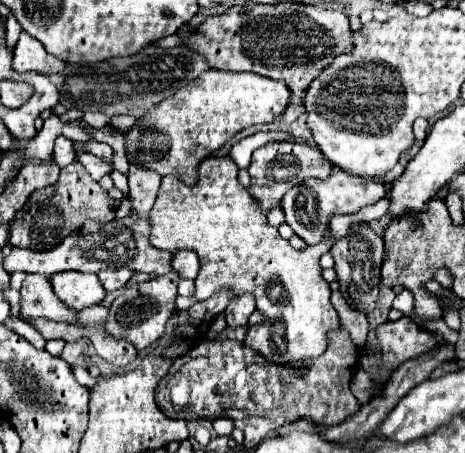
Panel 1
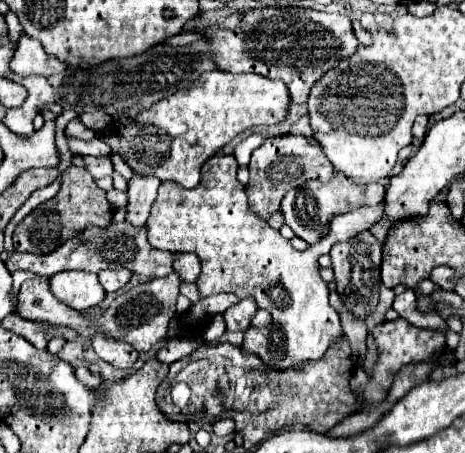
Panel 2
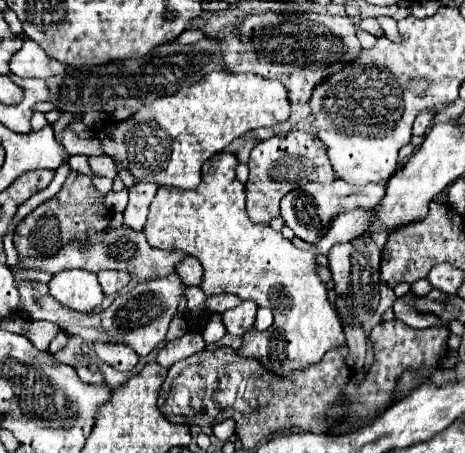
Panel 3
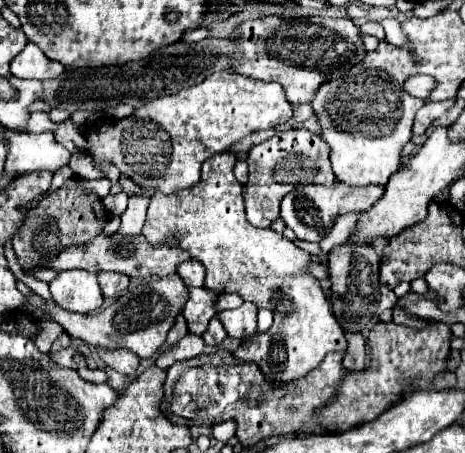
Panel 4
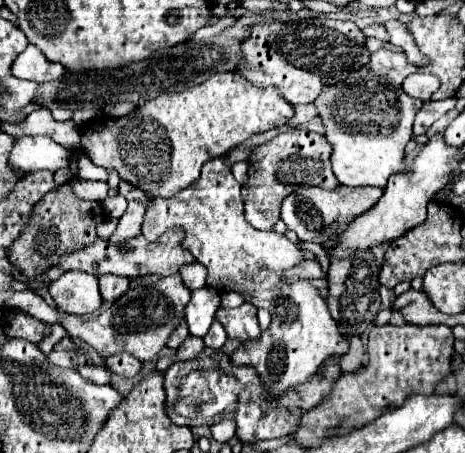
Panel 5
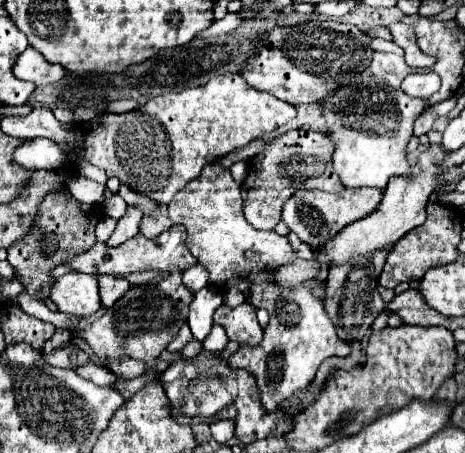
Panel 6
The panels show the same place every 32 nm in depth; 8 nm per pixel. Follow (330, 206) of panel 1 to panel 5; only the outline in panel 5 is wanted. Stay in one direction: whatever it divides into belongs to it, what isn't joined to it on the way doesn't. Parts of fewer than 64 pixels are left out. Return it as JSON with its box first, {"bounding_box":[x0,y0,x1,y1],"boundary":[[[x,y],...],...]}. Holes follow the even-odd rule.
{"bounding_box":[282,186,380,244],"boundary":[[[304,186],[304,188],[296,188],[296,192],[292,192],[288,200],[284,200],[282,220],[292,232],[296,232],[300,240],[322,244],[324,240],[328,240],[328,236],[334,232],[334,228],[342,218],[370,210],[378,202],[378,198],[380,198],[380,188],[376,186],[364,186],[364,188],[338,186],[336,190]]]}

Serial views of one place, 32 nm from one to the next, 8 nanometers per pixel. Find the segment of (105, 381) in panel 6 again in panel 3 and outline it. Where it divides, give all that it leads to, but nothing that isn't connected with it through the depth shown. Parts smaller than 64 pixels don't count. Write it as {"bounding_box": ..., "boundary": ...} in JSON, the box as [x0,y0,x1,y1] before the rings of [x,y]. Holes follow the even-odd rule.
{"bounding_box":[76,366,104,384],"boundary":[[[80,366],[76,372],[78,372],[80,380],[84,380],[86,384],[102,384],[104,382],[104,376],[100,372],[92,372],[92,370],[84,368],[84,366]]]}

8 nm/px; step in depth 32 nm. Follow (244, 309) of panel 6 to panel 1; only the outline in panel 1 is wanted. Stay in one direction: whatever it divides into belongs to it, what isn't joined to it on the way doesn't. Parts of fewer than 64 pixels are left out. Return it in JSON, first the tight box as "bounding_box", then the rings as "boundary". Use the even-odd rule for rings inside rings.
{"bounding_box":[226,294,256,326],"boundary":[[[242,294],[242,296],[234,296],[226,308],[226,322],[228,326],[246,326],[248,324],[248,316],[256,310],[252,294]]]}

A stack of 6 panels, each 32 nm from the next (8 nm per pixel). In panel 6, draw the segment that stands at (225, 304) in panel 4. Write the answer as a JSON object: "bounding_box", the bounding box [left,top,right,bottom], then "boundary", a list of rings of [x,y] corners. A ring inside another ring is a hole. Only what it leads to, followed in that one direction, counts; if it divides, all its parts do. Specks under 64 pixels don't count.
{"bounding_box":[224,288,246,308],"boundary":[[[230,288],[230,290],[226,290],[226,292],[224,292],[224,306],[236,308],[236,306],[240,306],[244,300],[246,300],[246,298],[244,298],[244,294],[242,294],[242,292],[238,292],[236,288]]]}

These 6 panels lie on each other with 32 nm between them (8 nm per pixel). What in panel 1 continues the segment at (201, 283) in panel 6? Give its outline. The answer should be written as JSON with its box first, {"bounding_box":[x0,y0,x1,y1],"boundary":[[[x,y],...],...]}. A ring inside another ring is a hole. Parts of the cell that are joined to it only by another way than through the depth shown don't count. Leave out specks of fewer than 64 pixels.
{"bounding_box":[172,250,198,278],"boundary":[[[176,250],[172,256],[172,268],[180,274],[180,278],[196,278],[198,274],[198,256],[192,250]]]}

